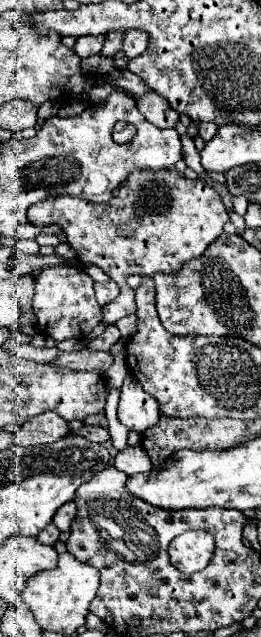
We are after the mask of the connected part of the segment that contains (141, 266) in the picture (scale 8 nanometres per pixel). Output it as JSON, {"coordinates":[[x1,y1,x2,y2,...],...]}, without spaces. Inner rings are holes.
{"coordinates":[[134,171,112,195,108,203,88,203,84,199,72,199,66,195,48,197,28,209,28,219,40,227,60,225,68,237,70,247,76,251,78,261,84,265,102,267,120,287,120,295,104,305,104,323,116,323,118,319,136,311,134,291,128,287,128,275,154,275,154,273,176,273,188,259,198,259,208,245,220,237,222,225,228,221,226,207,220,195,202,179,186,179,176,171]]}

